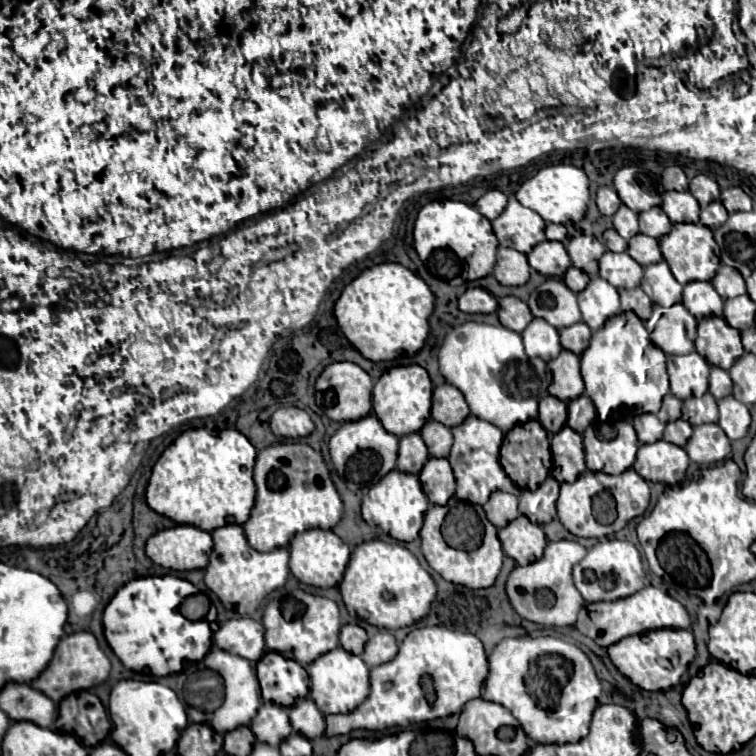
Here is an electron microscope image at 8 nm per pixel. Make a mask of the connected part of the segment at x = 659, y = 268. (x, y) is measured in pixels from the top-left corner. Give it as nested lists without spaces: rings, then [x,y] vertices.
[[[664,260],[644,268],[642,288],[646,290],[646,294],[654,304],[668,308],[676,302],[682,302],[682,284],[672,276]]]

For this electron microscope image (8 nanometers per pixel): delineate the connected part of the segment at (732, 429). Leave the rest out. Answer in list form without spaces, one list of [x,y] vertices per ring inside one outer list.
[[[726,396],[718,402],[720,408],[720,426],[730,440],[744,438],[750,426],[750,412],[746,404],[738,402],[734,396]]]

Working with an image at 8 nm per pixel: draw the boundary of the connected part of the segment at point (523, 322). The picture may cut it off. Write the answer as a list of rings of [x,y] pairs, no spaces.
[[[506,296],[500,300],[498,318],[506,328],[510,328],[514,332],[522,332],[534,316],[526,302],[522,302],[520,298],[514,298],[514,296]]]

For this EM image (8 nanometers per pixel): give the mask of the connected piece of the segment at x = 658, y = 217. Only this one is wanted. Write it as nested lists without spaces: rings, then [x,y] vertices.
[[[650,208],[646,212],[640,212],[640,232],[652,238],[662,238],[666,232],[670,232],[672,222],[662,212],[662,208]]]

